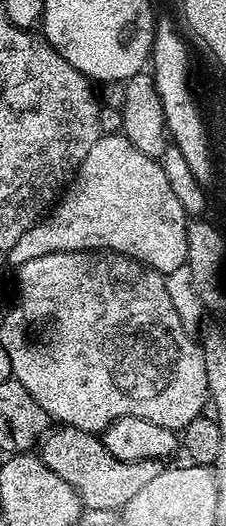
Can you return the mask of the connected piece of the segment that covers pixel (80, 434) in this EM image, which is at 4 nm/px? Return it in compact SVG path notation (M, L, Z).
M58 425L56 428L50 429L47 437L40 443L39 457L51 472L58 473L67 484L77 490L82 503L88 509L121 510L131 500L131 496L135 496L135 492L143 492L143 487L152 478L159 476L159 472L163 469L160 461L135 460L128 462L127 460L115 460L115 456L111 456L111 452L107 452L107 448L98 435L83 432L82 429L76 429L74 426Z

